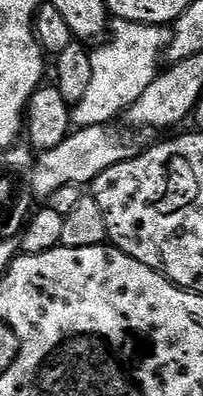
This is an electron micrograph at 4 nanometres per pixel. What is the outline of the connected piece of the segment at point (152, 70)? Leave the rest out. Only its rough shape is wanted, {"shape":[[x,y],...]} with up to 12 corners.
{"shape":[[117,20],[89,53],[77,128],[112,125],[159,75],[166,29]]}

